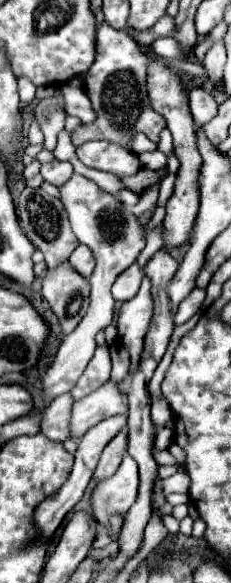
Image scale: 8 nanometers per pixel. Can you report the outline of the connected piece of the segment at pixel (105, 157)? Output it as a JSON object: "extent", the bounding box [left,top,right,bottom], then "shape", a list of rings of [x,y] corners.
{"extent":[76,142,140,176],"shape":[[[86,142],[76,150],[82,164],[88,168],[112,172],[116,176],[134,176],[140,168],[138,156],[112,142]]]}

